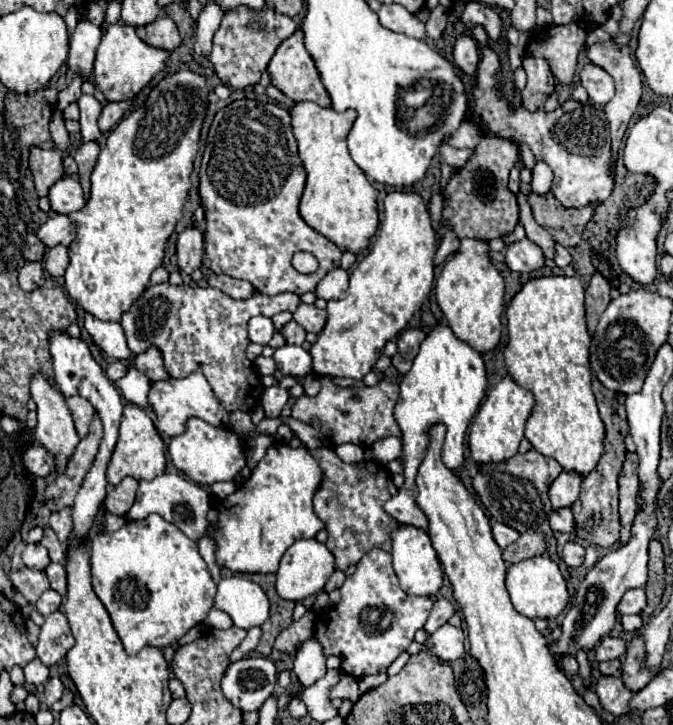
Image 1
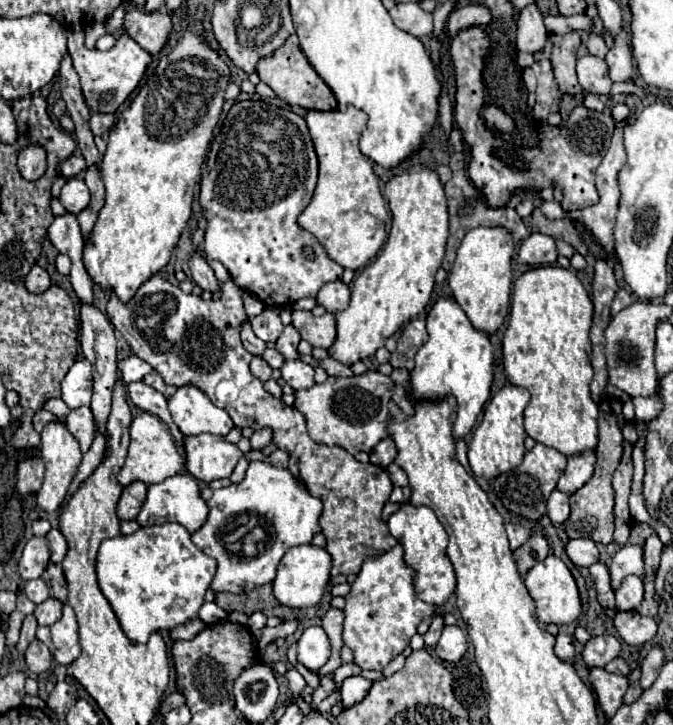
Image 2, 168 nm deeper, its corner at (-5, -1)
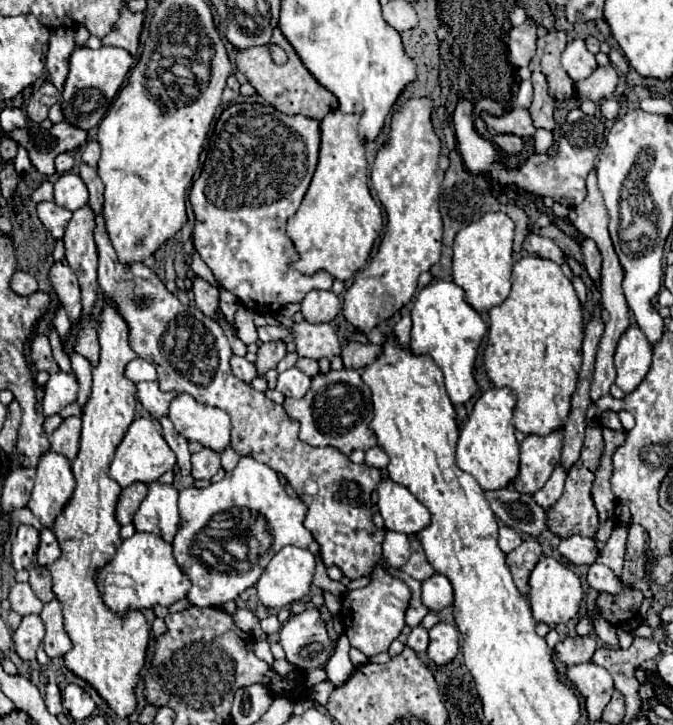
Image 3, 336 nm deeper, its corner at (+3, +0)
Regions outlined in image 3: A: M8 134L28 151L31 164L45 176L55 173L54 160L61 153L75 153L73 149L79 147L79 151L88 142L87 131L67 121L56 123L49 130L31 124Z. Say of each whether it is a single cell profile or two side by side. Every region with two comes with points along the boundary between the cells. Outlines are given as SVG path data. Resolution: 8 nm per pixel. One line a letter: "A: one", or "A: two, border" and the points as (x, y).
A: one

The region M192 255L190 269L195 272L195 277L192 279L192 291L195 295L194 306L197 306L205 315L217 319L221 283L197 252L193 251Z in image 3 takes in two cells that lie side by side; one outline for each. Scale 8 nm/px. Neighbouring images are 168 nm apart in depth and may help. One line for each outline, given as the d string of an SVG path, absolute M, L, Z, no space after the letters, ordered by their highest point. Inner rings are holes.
M192 252L192 263L190 264L190 269L192 269L195 274L199 275L199 277L204 277L205 280L209 281L209 283L212 283L215 288L218 290L222 290L221 283L218 281L217 277L213 275L213 271L211 271L211 268L208 267L203 260L201 260L201 257L199 257L197 252Z
M195 274L192 279L192 291L195 295L194 306L197 306L205 315L217 319L220 290L205 280L204 277Z

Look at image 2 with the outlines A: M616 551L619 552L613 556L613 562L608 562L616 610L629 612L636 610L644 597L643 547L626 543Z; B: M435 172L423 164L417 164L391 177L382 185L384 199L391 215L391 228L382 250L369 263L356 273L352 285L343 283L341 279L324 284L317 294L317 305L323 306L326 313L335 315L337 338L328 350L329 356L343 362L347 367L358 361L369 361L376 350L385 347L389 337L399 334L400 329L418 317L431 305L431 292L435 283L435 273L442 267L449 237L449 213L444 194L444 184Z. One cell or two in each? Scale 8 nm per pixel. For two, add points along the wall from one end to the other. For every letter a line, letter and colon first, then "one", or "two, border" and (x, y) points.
A: two, border (641, 577), (635, 574), (626, 576), (620, 582), (616, 591)
B: two, border (351, 286), (349, 288), (349, 303), (334, 314)

